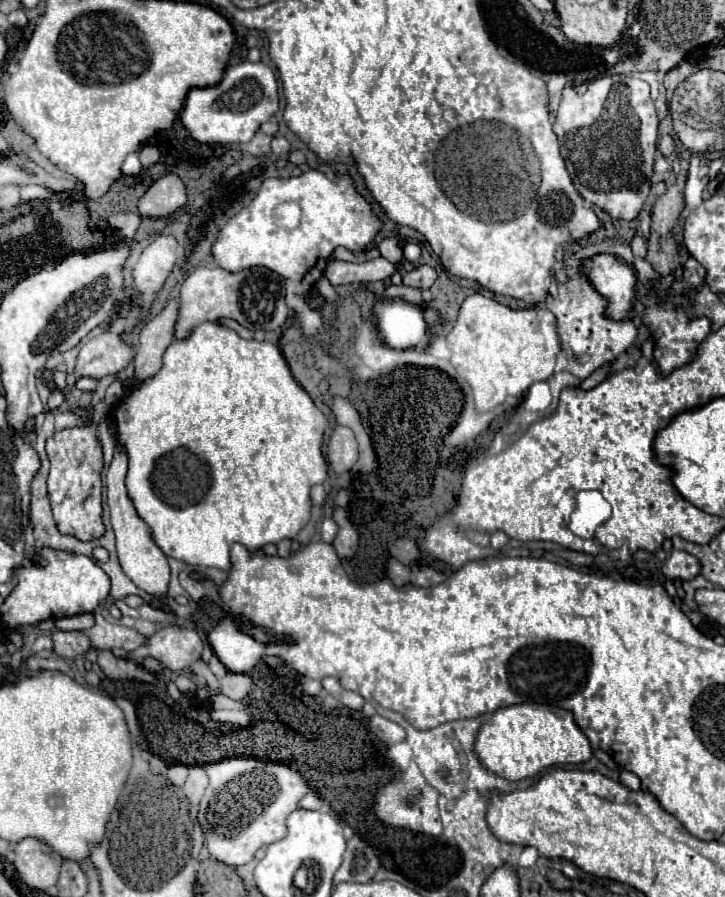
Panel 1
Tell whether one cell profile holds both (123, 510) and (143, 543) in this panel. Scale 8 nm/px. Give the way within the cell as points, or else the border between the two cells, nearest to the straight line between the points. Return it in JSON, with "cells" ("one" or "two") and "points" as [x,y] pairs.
{"cells":"one","points":[[129,528]]}

